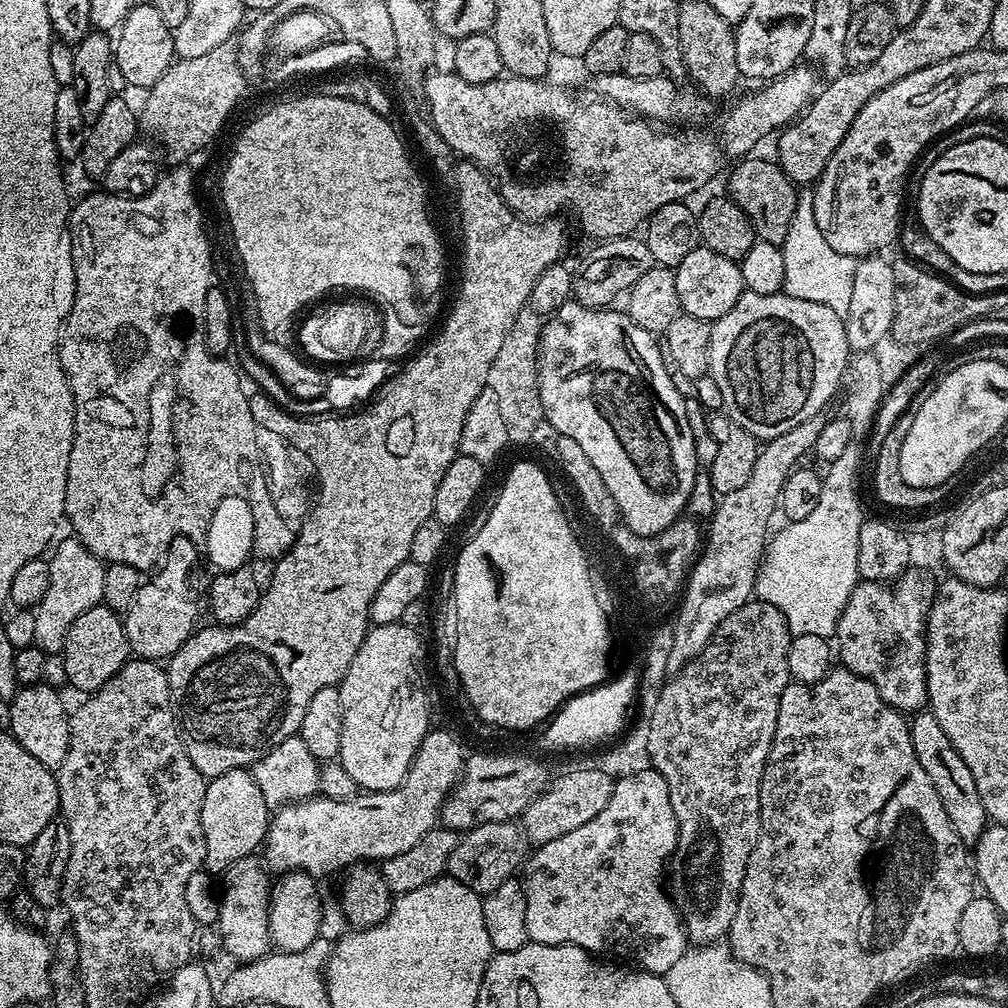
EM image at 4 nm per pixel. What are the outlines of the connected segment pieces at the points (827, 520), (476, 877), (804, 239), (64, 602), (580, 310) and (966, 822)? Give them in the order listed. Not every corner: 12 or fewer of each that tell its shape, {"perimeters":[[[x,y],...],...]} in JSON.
{"perimeters":[[[860,452],[771,537],[755,595],[793,636],[836,635],[856,588]],[[486,822],[457,839],[447,875],[475,892],[513,879],[523,831]],[[797,199],[784,292],[850,310],[857,257],[834,250]],[[69,538],[50,556],[35,647],[63,653],[77,618],[103,601],[105,561]],[[575,299],[543,321],[540,411],[627,528],[679,520],[695,434],[657,337]],[[931,710],[908,729],[965,846],[990,821],[970,769]]]}

